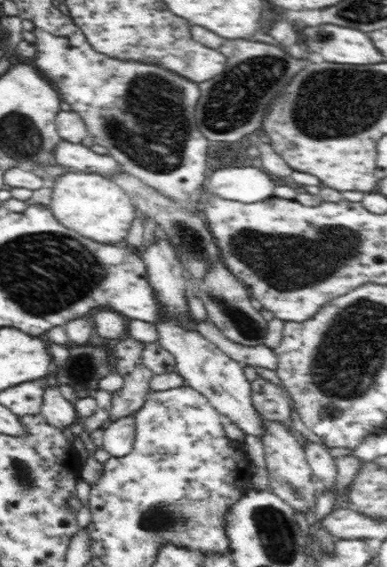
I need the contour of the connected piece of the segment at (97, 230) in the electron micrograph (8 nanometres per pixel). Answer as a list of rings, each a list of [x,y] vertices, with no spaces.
[[[66,171],[51,181],[50,211],[68,229],[98,243],[124,241],[136,217],[140,216],[129,195],[116,181],[100,174]]]

